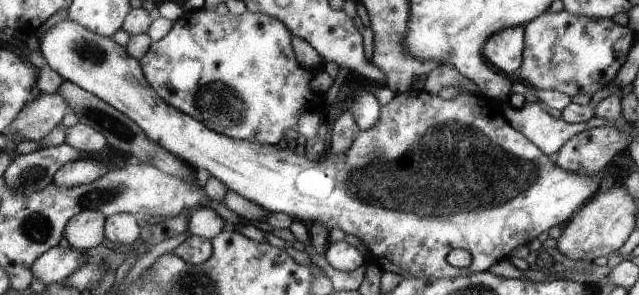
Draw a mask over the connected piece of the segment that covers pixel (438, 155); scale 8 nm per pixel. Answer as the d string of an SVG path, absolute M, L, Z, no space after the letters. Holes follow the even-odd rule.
M68 17L43 34L39 43L46 65L64 80L72 81L124 113L139 125L149 139L182 159L193 171L209 171L229 190L258 203L269 212L287 213L306 225L319 222L328 231L339 227L345 234L355 235L369 249L383 271L397 273L403 278L453 279L457 275L484 272L496 261L510 258L511 251L519 245L528 245L537 237L543 238L551 227L568 223L599 193L603 177L616 173L616 167L610 163L590 176L563 169L508 121L501 110L503 103L465 90L459 91L459 95L450 100L413 88L401 92L381 106L375 127L358 131L357 139L345 153L327 153L321 159L313 160L283 147L219 134L189 114L175 109L149 85L140 62L129 56L126 46L113 37L96 34ZM403 189L409 209L403 205ZM455 247L463 247L471 253L469 267L457 269L447 262L447 253Z

